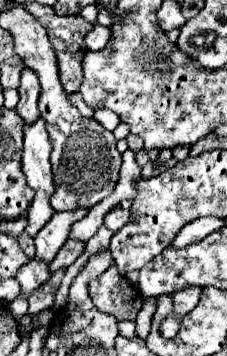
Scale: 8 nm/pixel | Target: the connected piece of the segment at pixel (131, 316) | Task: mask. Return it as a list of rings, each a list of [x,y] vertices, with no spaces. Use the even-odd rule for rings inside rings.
[[[115,264],[91,281],[89,295],[98,310],[113,314],[117,320],[135,320],[143,306],[141,292],[119,274]]]

